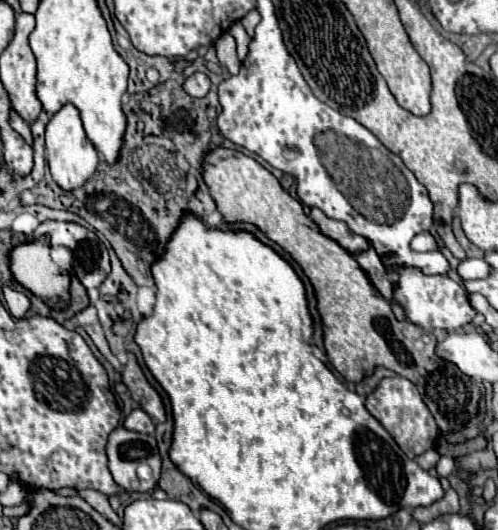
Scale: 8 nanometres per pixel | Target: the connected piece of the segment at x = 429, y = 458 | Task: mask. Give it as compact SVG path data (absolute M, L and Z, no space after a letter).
M428 450L428 452L424 452L422 456L418 456L418 460L416 460L416 462L418 462L424 470L430 470L432 466L436 466L438 458L440 458L440 454L438 454L436 450Z

